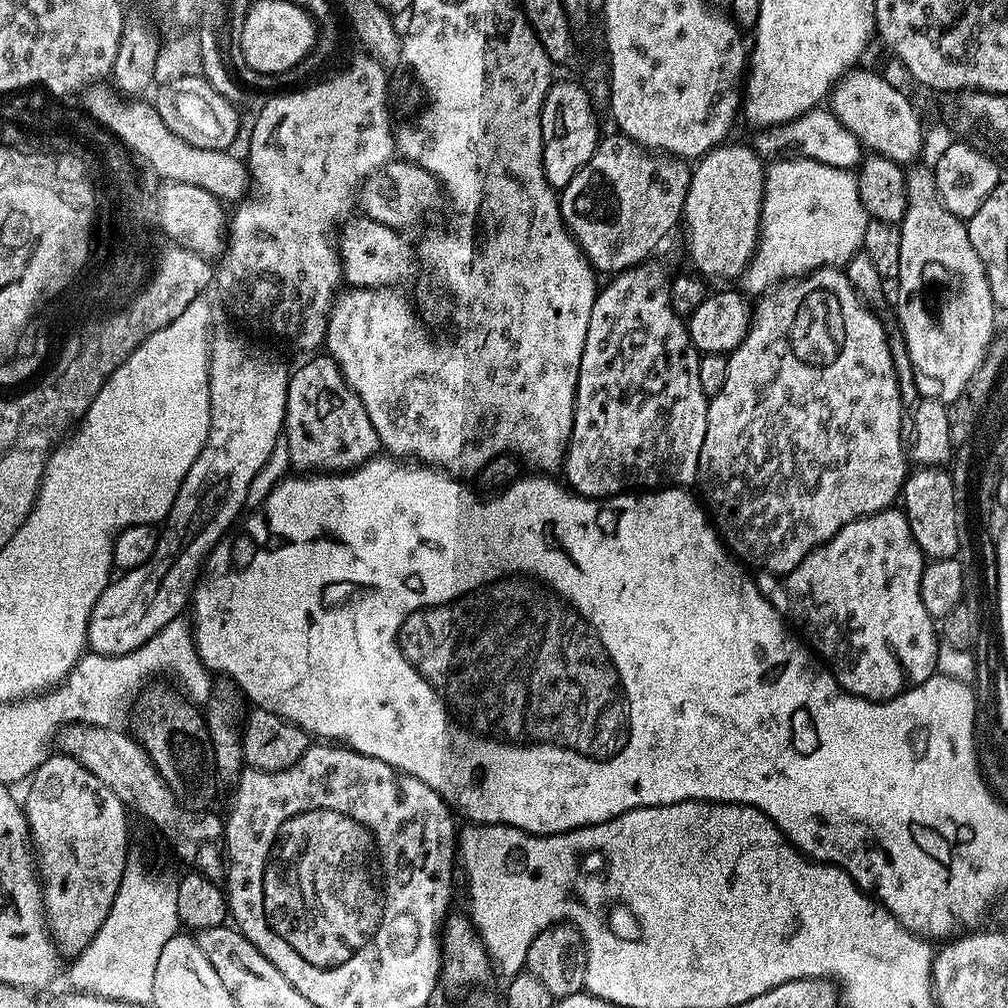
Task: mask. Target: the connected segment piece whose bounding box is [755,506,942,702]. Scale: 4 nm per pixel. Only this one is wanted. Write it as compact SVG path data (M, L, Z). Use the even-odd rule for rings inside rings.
M893 506L883 508L881 512L863 516L846 526L842 526L842 530L838 530L838 534L834 534L834 538L830 538L823 546L814 549L794 570L790 570L781 576L771 572L760 572L755 577L755 582L760 593L776 607L776 611L784 617L785 621L803 637L807 647L823 661L828 671L832 673L832 677L836 679L844 691L854 694L863 700L879 702L882 700L893 700L895 696L902 694L908 688L913 688L915 684L926 682L937 671L936 656L940 653L942 644L938 639L937 625L936 628L932 625L935 624L934 617L926 610L926 606L922 606L922 594L920 593L920 583L922 582L925 563L926 557L924 553L920 551L918 542L914 542L914 534L910 530L910 522L899 507Z

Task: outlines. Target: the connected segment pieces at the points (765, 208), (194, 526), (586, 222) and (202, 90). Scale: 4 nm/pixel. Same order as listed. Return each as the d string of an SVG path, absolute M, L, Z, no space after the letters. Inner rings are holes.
M799 158L769 163L764 174L760 242L744 269L743 291L763 294L816 268L847 265L848 259L864 247L869 219L858 194L858 179L849 169Z
M236 334L215 335L211 339L211 428L207 442L186 478L182 478L174 506L170 506L163 525L164 533L162 530L156 537L156 552L151 560L117 575L94 602L87 643L93 653L130 654L189 607L204 561L214 545L241 519L250 482L279 443L289 375L279 356L266 346Z
M614 134L601 137L594 154L582 170L559 193L560 213L564 224L578 241L586 254L588 263L599 273L613 276L634 268L649 259L648 256L668 236L672 227L681 223L684 215L684 203L690 186L692 168L683 159L667 154L657 154L643 148L629 136Z
M192 76L178 78L169 84L161 84L155 89L156 113L162 118L169 130L178 134L190 146L198 146L206 150L219 152L231 149L236 140L236 131L240 128L240 116L236 113L236 104L227 100L204 77ZM157 91L157 92L156 92Z

